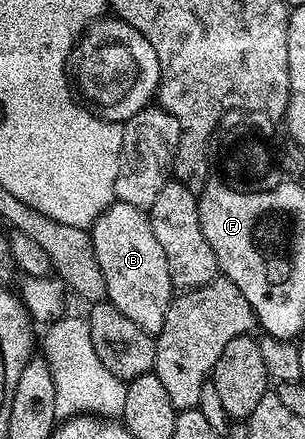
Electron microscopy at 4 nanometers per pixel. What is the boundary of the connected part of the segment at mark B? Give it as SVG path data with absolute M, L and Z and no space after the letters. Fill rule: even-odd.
M114 202L93 222L91 228L95 257L98 258L99 269L102 270L103 280L106 281L108 302L119 309L119 313L132 315L135 322L148 324L148 319L160 320L167 313L171 302L173 282L169 276L167 253L163 253L163 245L155 241L155 233L151 229L146 212L135 209L126 203Z

